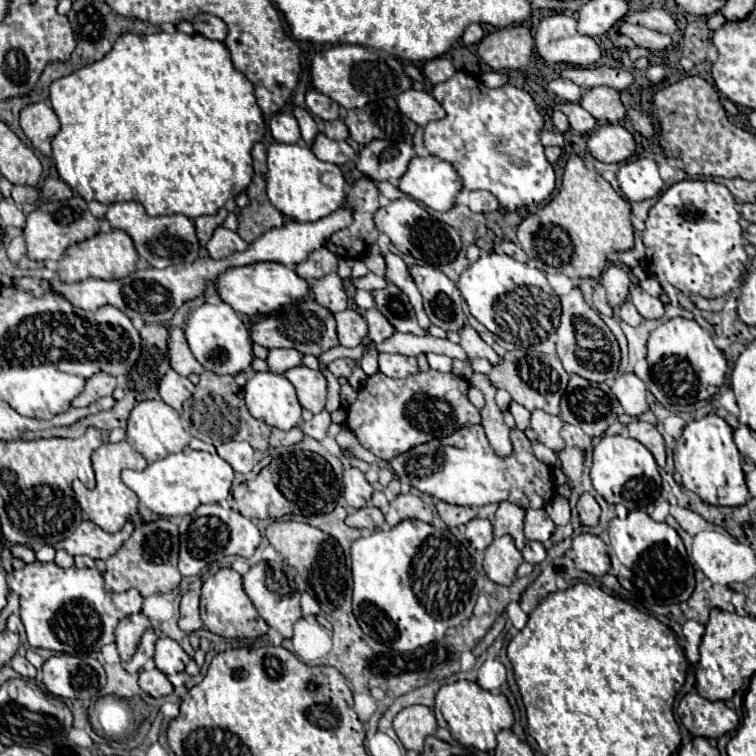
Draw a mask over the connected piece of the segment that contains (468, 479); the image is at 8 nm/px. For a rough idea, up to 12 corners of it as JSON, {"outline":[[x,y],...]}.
{"outline":[[481,424],[399,454],[403,484],[447,504],[543,508],[551,466],[511,428],[497,456]]}

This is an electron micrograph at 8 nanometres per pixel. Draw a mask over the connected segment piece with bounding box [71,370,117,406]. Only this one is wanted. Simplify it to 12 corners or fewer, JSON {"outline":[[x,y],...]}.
{"outline":[[99,370],[71,404],[87,406],[111,396],[117,378]]}

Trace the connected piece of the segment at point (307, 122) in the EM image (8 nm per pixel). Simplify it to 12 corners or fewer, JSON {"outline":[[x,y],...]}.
{"outline":[[293,104],[303,140],[311,144],[319,132],[307,110]]}

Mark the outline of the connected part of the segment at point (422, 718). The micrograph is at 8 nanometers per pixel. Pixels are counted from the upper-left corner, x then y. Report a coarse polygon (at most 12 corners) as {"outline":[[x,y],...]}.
{"outline":[[415,704],[395,716],[393,730],[407,750],[425,752],[437,730],[431,708]]}

